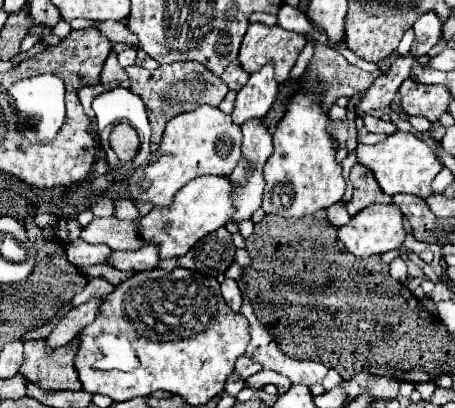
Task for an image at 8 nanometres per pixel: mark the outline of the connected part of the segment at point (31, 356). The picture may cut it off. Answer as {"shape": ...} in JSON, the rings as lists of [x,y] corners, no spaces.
{"shape":[[[45,340],[25,344],[23,366],[19,374],[29,382],[37,384],[43,392],[59,392],[59,390],[81,390],[79,380],[75,378],[75,342],[61,346],[47,354]]]}

